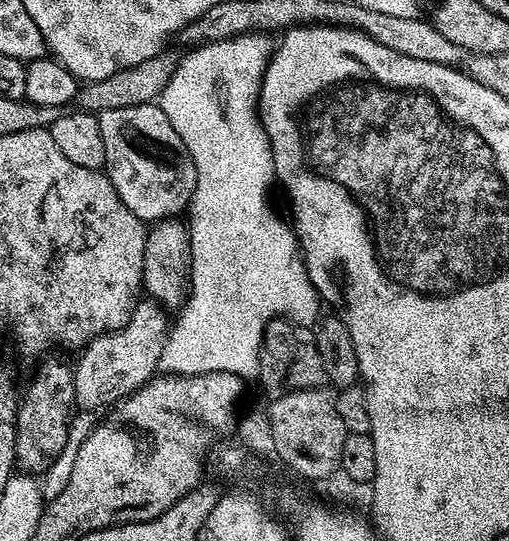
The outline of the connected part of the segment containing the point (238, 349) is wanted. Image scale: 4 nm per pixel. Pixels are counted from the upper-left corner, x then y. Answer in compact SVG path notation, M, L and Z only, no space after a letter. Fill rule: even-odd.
M265 31L255 33L242 33L239 37L228 37L225 41L210 41L203 45L198 45L186 57L182 56L177 62L177 69L171 75L167 87L163 87L159 98L159 104L163 115L171 119L171 127L183 139L191 159L195 163L197 172L197 182L193 198L189 200L187 210L187 228L189 230L189 292L185 298L185 304L181 306L175 317L175 324L170 328L168 337L163 343L163 355L159 355L158 370L165 375L180 375L182 377L194 377L200 373L214 373L223 371L233 373L242 379L256 378L259 370L257 364L261 358L261 340L263 331L269 321L274 321L276 317L284 317L297 325L312 326L318 320L323 309L323 302L317 295L317 288L311 283L307 273L305 260L301 258L301 247L297 243L297 236L293 233L288 224L285 225L273 214L273 209L269 206L269 184L274 184L275 174L273 172L273 152L269 146L269 137L265 133L265 128L261 126L259 116L259 98L261 96L261 76L265 74L265 69L269 65L269 59L273 55L274 42L269 42L270 34Z

